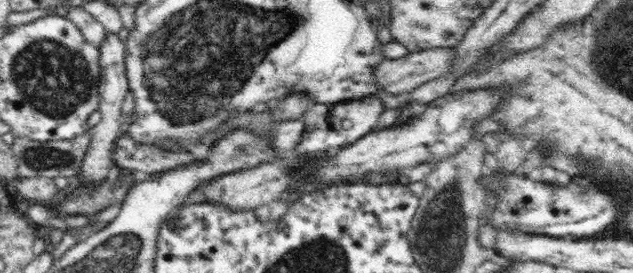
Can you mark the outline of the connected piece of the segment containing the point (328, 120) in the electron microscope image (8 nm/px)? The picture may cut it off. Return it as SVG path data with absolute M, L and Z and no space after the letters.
M366 96L362 100L350 100L344 104L312 104L306 114L302 116L304 120L304 133L300 135L300 144L295 146L294 154L310 154L310 152L326 152L326 150L338 150L344 144L350 144L358 140L360 136L368 134L376 124L378 124L381 114L385 108L378 96Z

